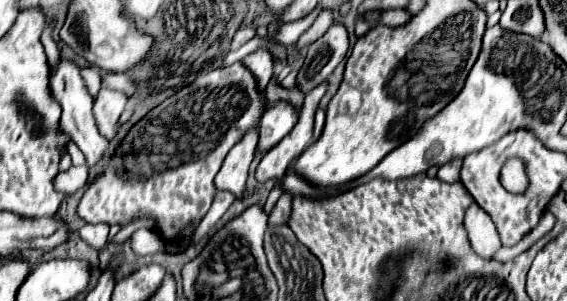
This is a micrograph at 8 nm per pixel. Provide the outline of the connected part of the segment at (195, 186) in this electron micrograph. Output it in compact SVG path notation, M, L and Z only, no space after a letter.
M243 63L221 67L217 73L221 77L217 85L213 85L213 71L199 75L191 85L167 97L129 129L115 153L105 157L103 173L87 185L77 207L81 219L87 223L107 223L121 227L127 227L137 219L149 219L153 221L153 229L161 233L159 237L167 245L175 245L179 241L179 233L185 227L197 225L207 215L217 195L213 179L219 173L223 159L253 125L259 125L259 117L263 117L267 107L265 97L257 87L255 75Z

